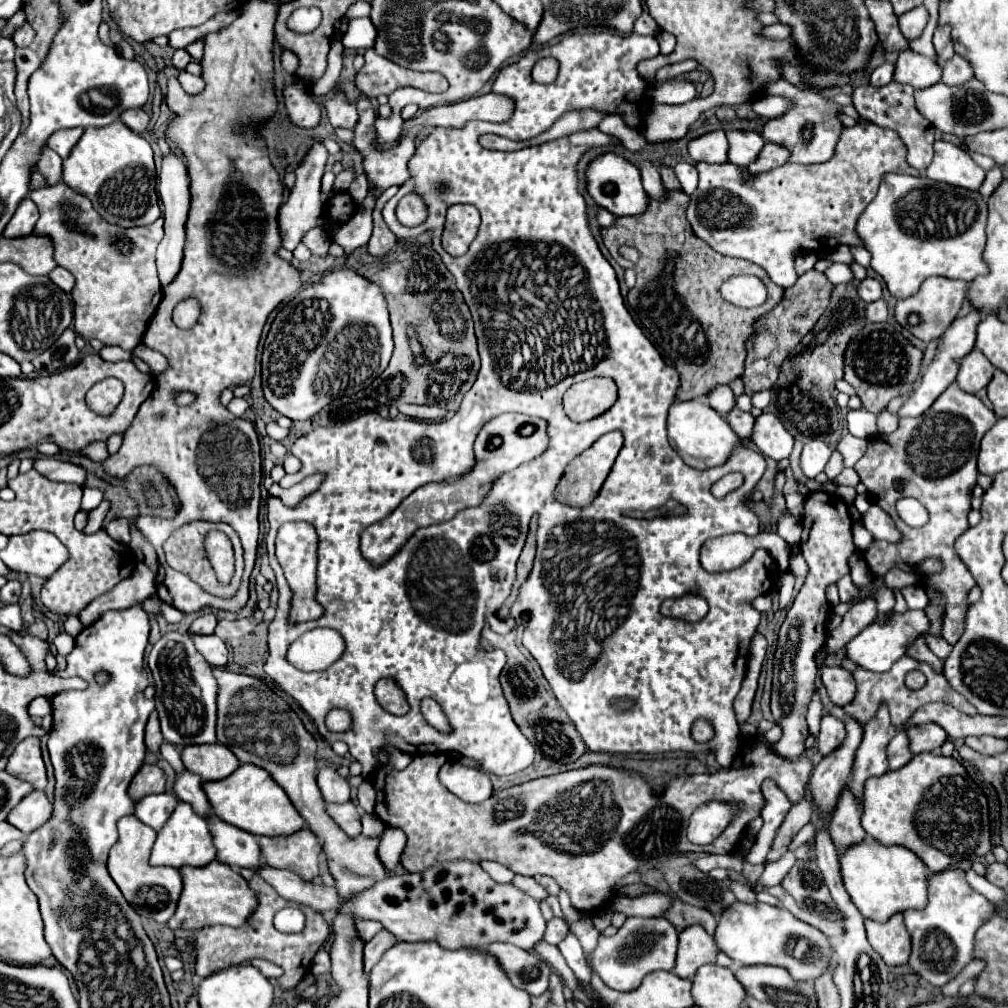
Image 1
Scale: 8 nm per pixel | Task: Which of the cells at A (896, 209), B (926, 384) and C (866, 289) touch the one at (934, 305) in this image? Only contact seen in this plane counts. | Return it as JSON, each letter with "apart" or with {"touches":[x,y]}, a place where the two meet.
{"A":{"touches":[931,277]},"B":{"touches":[947,327]},"C":"apart"}

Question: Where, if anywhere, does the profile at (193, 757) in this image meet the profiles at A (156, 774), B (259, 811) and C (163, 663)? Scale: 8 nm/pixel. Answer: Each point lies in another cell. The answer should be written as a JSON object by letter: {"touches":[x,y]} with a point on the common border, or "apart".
{"A":"apart","B":{"touches":[222,778]},"C":{"touches":[199,743]}}

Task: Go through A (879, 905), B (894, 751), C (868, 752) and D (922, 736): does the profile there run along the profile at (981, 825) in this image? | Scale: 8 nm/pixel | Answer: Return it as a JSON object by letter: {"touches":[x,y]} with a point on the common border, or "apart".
{"A":{"touches":[906,849]},"B":{"touches":[903,765]},"C":{"touches":[867,780]},"D":{"touches":[926,751]}}

